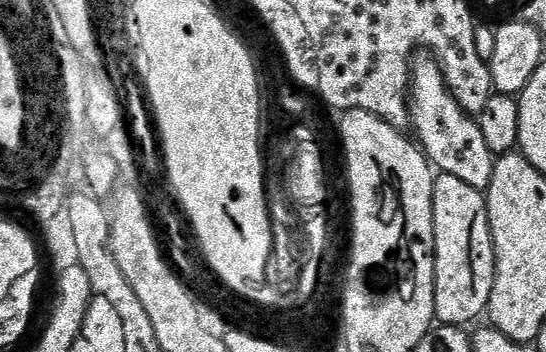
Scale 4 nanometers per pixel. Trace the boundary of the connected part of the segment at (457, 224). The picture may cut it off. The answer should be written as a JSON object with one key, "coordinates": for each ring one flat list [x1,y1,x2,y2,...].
{"coordinates":[[439,174,434,181,434,313,439,324,447,327,470,325,473,319,487,314,496,277,494,238,483,192,460,177]]}

